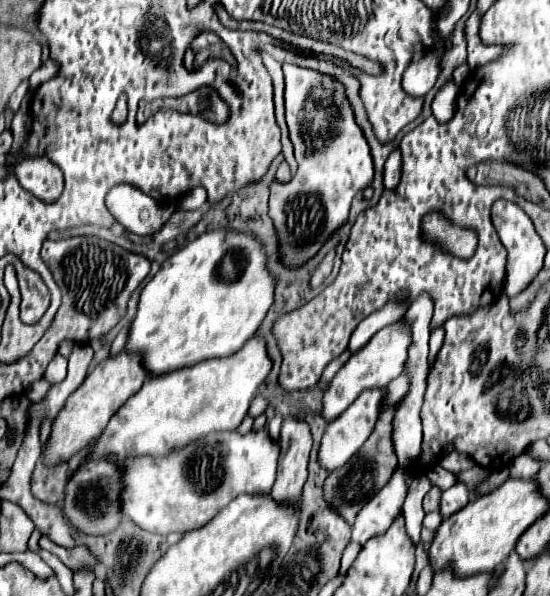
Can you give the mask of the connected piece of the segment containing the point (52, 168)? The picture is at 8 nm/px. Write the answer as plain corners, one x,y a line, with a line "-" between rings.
48,158
22,160
22,166
16,168
16,176
28,192
42,200
56,200
62,194
64,178
60,168

